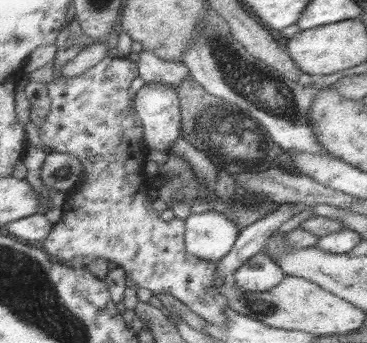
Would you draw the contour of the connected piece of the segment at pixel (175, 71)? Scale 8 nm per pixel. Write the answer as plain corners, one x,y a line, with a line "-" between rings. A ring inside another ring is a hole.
144,48
138,53
136,63
138,76
146,83
160,81
175,88
181,80
189,78
189,70
180,61
162,60

